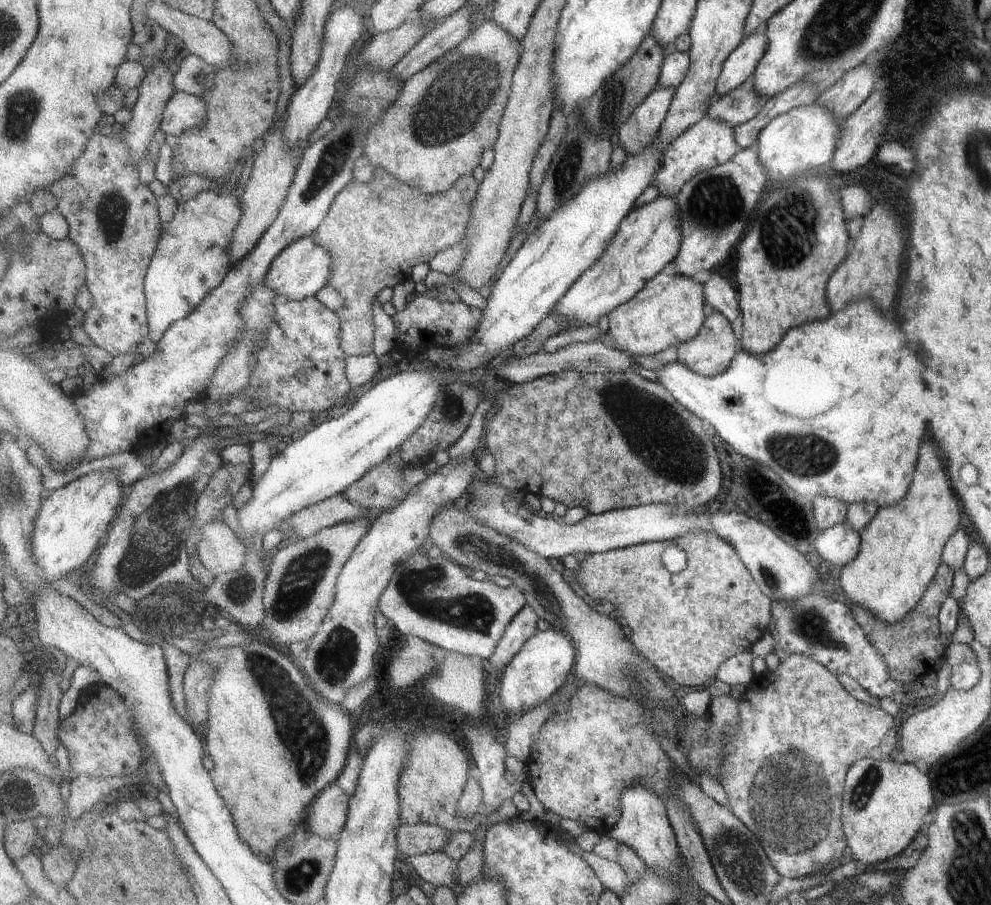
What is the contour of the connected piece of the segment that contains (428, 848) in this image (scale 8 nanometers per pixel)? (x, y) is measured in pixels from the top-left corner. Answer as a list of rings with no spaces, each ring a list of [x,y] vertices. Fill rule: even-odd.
[[[401,823],[397,829],[398,847],[403,855],[415,857],[425,853],[438,853],[447,846],[453,833],[441,825]]]

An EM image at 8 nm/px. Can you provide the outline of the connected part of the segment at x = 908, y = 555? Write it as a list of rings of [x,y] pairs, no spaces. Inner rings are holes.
[[[923,442],[919,446],[915,472],[906,495],[898,503],[877,509],[869,524],[858,534],[860,536],[858,555],[839,570],[839,584],[845,596],[855,607],[865,609],[884,625],[891,626],[899,622],[905,614],[917,606],[939,566],[943,545],[959,526],[961,512],[935,452],[937,450],[929,442]]]

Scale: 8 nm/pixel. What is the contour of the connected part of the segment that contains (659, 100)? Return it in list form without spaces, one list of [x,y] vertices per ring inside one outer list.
[[[659,86],[621,126],[619,140],[629,155],[639,153],[658,136],[675,94],[675,89]]]

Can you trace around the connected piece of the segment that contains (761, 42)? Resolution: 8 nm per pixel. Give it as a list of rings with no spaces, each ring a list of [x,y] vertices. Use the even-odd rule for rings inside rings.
[[[759,25],[748,37],[741,41],[737,50],[724,62],[718,80],[716,94],[718,98],[738,89],[747,78],[751,77],[766,45],[764,26]]]

